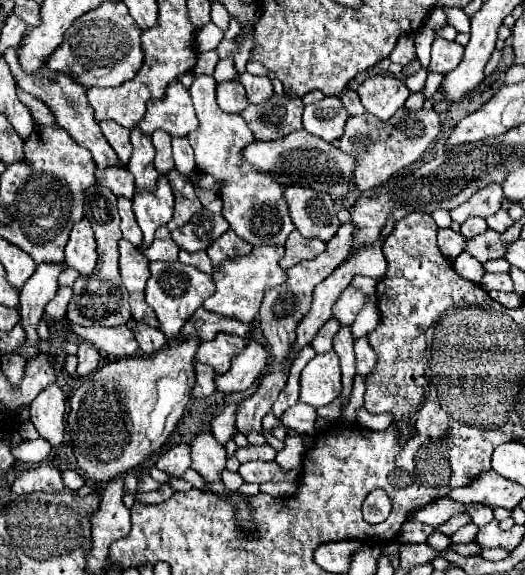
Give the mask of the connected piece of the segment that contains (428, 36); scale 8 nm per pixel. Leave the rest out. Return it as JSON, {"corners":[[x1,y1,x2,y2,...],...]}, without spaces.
{"corners":[[423,27,417,35,415,35,415,47,417,47,417,57,419,57,419,63,423,69,429,67,429,49,431,49,431,43,435,39,435,33,431,27]]}

